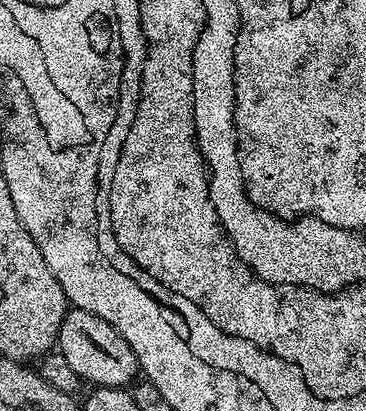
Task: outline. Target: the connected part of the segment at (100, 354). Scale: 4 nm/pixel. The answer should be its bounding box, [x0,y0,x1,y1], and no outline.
[57,310,140,388]

